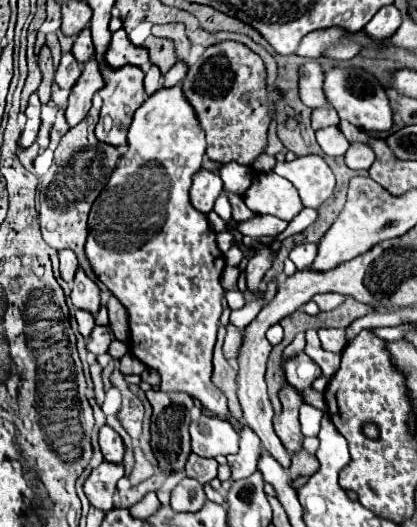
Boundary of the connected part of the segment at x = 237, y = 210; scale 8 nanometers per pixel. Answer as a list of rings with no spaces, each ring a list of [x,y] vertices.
[[[228,193],[228,197],[230,197],[230,203],[232,203],[232,217],[234,217],[234,221],[242,223],[242,221],[248,221],[248,219],[254,217],[252,211],[248,211],[248,207],[244,205],[242,197],[238,197],[234,193]]]

